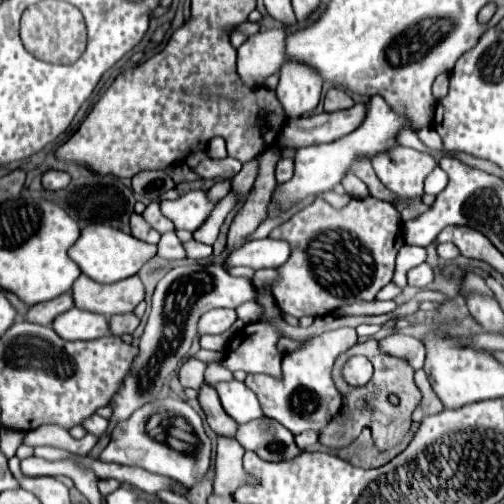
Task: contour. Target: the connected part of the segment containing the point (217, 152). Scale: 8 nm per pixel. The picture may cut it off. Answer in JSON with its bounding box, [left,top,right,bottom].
[207,138,227,158]

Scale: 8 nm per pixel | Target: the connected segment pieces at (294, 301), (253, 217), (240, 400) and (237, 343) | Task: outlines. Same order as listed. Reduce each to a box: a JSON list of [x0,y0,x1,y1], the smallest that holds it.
[[269,196,403,316],[227,146,281,250],[215,380,263,424],[225,322,283,378]]

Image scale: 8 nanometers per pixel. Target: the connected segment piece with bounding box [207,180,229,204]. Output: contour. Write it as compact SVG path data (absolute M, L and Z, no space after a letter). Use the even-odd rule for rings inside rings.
M225 180L225 182L215 182L215 186L207 190L207 194L211 196L211 200L215 200L215 204L217 204L221 198L225 198L227 192L229 192L229 180Z

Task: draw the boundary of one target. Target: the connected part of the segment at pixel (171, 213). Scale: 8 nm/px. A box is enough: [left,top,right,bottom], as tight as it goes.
[161,190,215,232]

